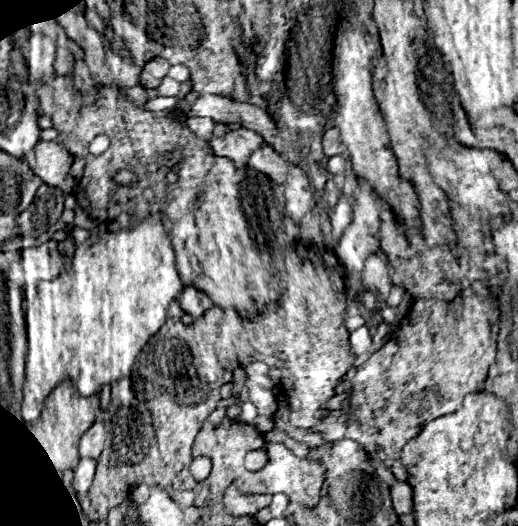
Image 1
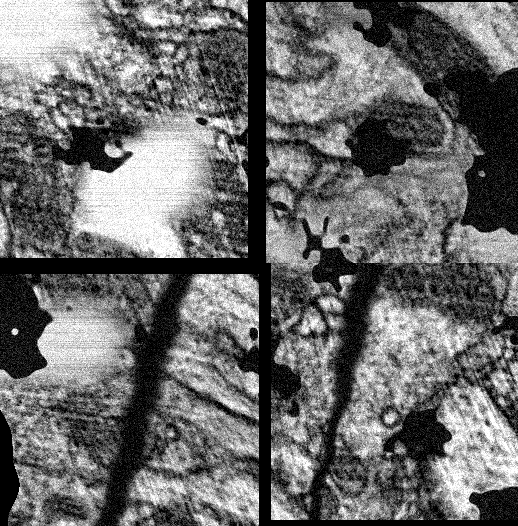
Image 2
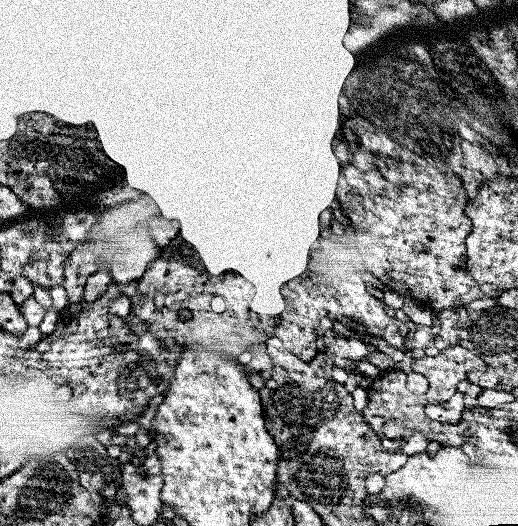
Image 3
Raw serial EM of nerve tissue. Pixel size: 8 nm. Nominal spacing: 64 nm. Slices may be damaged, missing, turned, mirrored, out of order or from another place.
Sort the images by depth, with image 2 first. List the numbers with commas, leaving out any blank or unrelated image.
2, 3, 1

